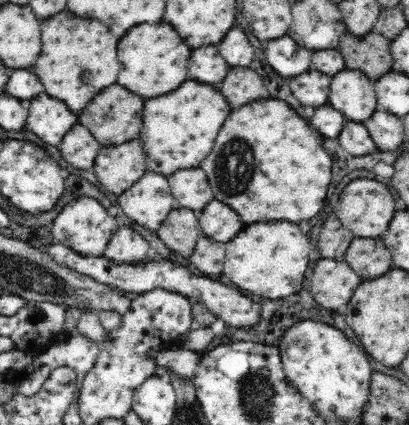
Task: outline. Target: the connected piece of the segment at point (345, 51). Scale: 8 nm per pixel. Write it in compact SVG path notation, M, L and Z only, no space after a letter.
M370 31L364 36L356 36L347 32L335 48L342 53L346 69L362 71L376 81L393 70L390 44L391 39L380 33Z

